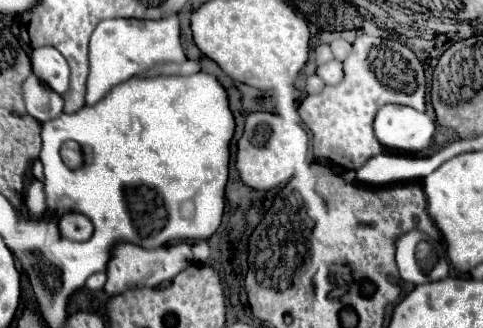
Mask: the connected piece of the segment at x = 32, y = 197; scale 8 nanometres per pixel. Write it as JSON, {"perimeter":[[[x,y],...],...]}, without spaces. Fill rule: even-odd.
{"perimeter":[[[33,180],[29,184],[25,208],[27,208],[27,212],[29,212],[31,218],[35,218],[35,220],[43,218],[43,214],[47,210],[47,202],[45,202],[45,192],[43,192],[43,182],[41,180]]]}

